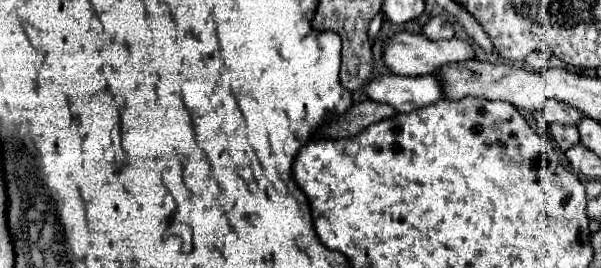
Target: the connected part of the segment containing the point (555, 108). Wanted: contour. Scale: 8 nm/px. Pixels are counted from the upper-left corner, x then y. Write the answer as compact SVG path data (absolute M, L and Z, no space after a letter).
M556 103L556 105L548 105L544 111L536 113L536 121L542 129L546 129L546 125L550 123L560 123L560 125L578 125L582 119L580 111L576 111L574 107L564 107L564 103Z

